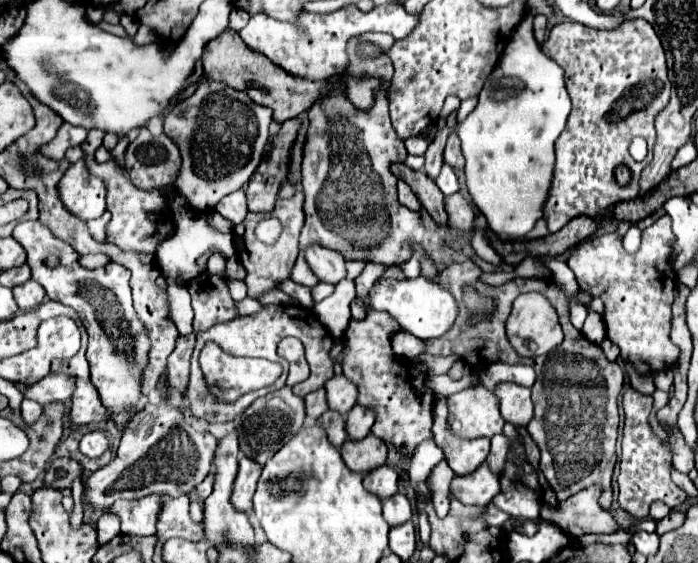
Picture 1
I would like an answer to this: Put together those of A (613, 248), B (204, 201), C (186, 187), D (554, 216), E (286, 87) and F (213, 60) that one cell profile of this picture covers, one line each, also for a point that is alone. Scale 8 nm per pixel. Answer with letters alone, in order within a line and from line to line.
A
B C
D
E F

